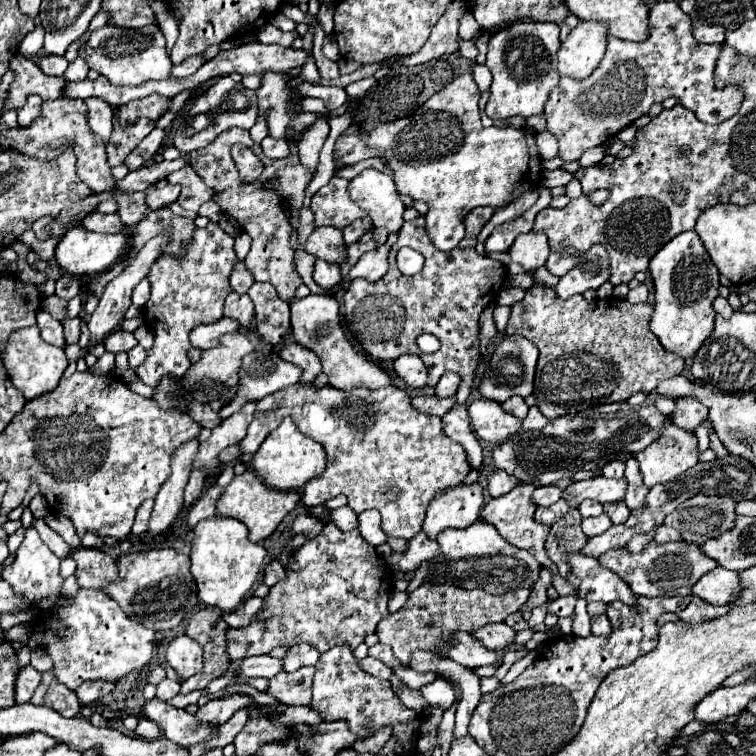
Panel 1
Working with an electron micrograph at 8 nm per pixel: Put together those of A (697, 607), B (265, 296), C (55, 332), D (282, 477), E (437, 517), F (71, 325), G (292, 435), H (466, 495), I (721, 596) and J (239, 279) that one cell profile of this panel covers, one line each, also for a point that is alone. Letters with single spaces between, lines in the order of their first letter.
A
B
C
D G
E H
F
I
J

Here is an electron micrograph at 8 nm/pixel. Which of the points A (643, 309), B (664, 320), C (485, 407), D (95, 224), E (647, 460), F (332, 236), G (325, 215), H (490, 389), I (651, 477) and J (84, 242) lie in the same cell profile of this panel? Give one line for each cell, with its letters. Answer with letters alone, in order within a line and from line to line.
A
B
C
D
E I
F
G
H
J

